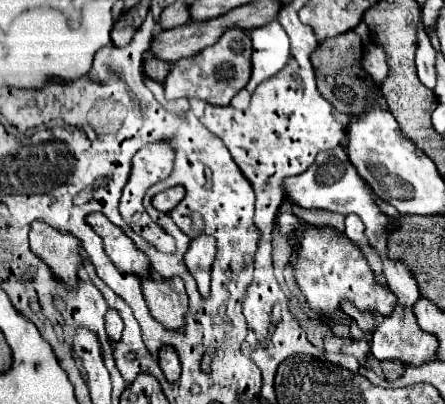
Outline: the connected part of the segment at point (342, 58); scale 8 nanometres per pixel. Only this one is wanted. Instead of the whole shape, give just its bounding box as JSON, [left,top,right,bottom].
[311,31,375,115]

